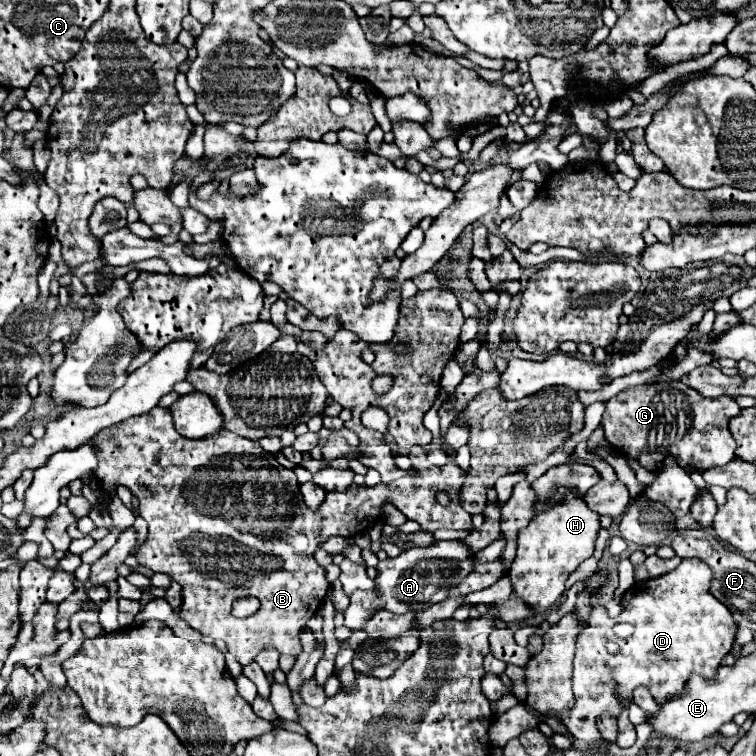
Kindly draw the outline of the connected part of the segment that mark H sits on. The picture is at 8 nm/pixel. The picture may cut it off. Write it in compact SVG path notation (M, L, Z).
M574 488L568 490L562 502L536 514L534 522L520 530L516 558L510 566L510 580L514 592L526 600L534 614L546 612L566 590L568 576L594 554L596 538L600 530L600 514L592 512L584 496Z

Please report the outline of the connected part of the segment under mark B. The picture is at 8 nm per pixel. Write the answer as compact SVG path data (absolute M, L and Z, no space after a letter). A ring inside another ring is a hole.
M160 406L144 416L122 422L120 432L104 428L96 434L96 440L100 440L100 464L92 474L106 492L112 492L118 484L130 488L140 500L140 516L148 522L148 538L136 552L136 560L154 572L166 572L178 582L182 586L178 616L206 638L222 640L242 666L248 666L264 648L276 648L280 654L292 656L302 652L298 634L314 612L318 612L330 588L324 568L314 558L318 544L326 542L330 536L354 538L362 530L368 530L380 518L384 504L396 506L406 518L420 522L422 530L428 532L438 528L472 528L472 516L458 502L464 470L456 466L456 452L448 452L448 464L438 468L428 464L422 446L412 446L410 460L412 466L422 472L422 480L402 478L390 484L380 482L372 488L352 486L348 492L328 492L316 512L306 508L300 496L294 496L290 504L292 524L266 534L266 530L254 530L242 516L230 516L220 502L216 506L214 502L224 500L224 496L212 498L208 486L198 486L200 482L194 478L196 468L208 468L210 462L230 456L233 444L255 445L258 441L236 436L228 430L200 440L182 438L172 424L170 410ZM440 488L452 492L452 504L448 508L436 504L436 492ZM218 574L232 574L234 578L226 582L218 578ZM244 596L260 600L260 614L234 618L230 614L232 604Z

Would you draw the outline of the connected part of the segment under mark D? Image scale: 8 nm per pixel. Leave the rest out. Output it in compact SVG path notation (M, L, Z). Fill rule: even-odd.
M686 558L680 566L660 578L650 578L646 582L636 582L622 598L622 614L610 618L604 608L594 606L588 616L588 626L580 632L574 656L574 698L576 704L564 714L532 714L524 706L514 706L508 712L496 716L490 724L488 736L492 746L504 748L508 740L516 738L520 732L538 726L546 716L558 716L578 746L588 746L600 740L596 728L596 718L602 714L618 716L622 704L628 706L628 694L644 686L650 690L654 700L660 704L684 688L684 680L690 672L702 676L712 676L720 666L720 660L732 650L736 638L736 622L732 612L720 604L710 592L710 582L714 574L712 568L700 558ZM628 622L634 626L634 634L628 638L618 638L614 632L616 624ZM606 642L616 642L620 646L618 654L606 650Z

